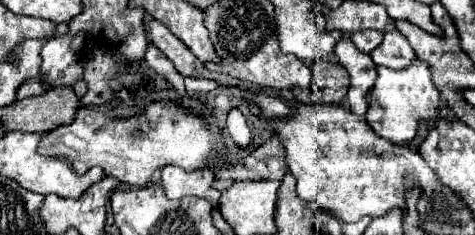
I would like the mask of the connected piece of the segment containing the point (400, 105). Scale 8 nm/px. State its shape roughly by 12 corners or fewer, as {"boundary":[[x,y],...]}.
{"boundary":[[426,62],[378,70],[366,120],[396,146],[436,118]]}

